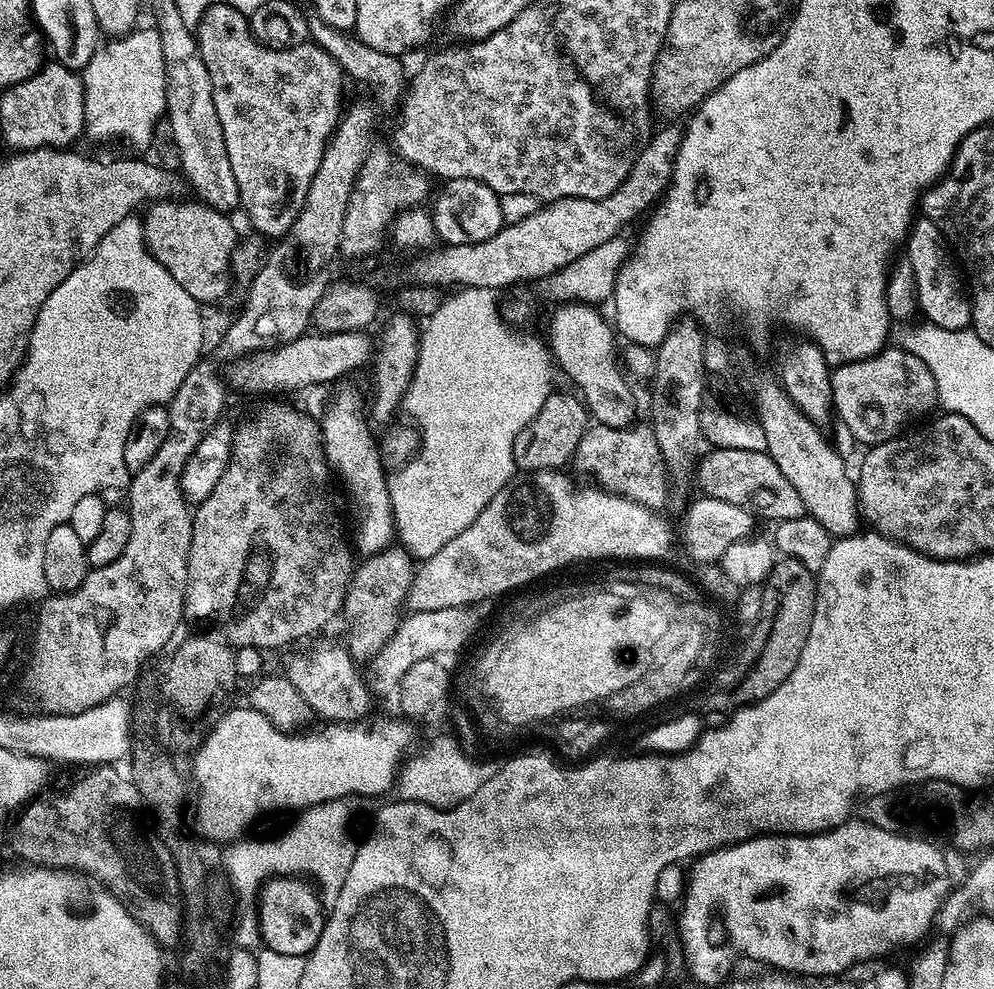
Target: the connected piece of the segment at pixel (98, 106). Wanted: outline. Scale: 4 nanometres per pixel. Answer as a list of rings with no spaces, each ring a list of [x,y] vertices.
[[[154,26],[141,28],[98,47],[81,71],[88,138],[98,142],[126,138],[134,147],[144,148],[151,144],[154,128],[167,113],[162,39]]]

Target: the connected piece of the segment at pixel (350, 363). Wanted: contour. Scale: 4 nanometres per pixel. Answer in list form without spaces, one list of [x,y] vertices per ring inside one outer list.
[[[367,331],[359,332],[325,332],[323,334],[305,334],[294,342],[286,342],[277,348],[253,352],[250,356],[242,356],[231,365],[232,384],[244,392],[292,392],[295,388],[312,388],[315,384],[328,384],[339,376],[356,372],[364,363],[371,361],[374,356],[374,340],[368,337]]]

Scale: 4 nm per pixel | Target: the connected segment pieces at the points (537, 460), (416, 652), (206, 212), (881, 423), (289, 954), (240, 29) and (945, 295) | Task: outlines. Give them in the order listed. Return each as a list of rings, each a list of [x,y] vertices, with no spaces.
[[[552,391],[540,413],[518,434],[512,453],[521,473],[560,470],[575,457],[578,442],[590,427],[590,417],[579,395],[568,392]]]
[[[471,607],[447,608],[446,610],[426,610],[425,612],[409,611],[401,619],[396,633],[378,650],[378,654],[367,665],[366,683],[377,697],[388,696],[397,691],[406,678],[406,670],[414,662],[433,658],[444,658],[447,652],[456,652],[468,644],[468,639],[476,632],[476,616]]]
[[[184,199],[157,200],[149,207],[152,209],[149,210],[148,217],[145,215],[142,220],[144,241],[153,258],[162,262],[162,266],[166,266],[170,274],[174,274],[174,282],[178,282],[178,286],[182,286],[186,294],[190,294],[201,305],[216,304],[219,300],[227,298],[228,291],[231,290],[232,284],[234,285],[234,277],[230,269],[232,253],[238,245],[236,228],[228,221],[229,217],[225,213],[216,211],[208,203],[195,204],[192,200]]]
[[[895,346],[885,347],[869,360],[833,367],[831,374],[835,415],[840,415],[845,430],[864,446],[893,440],[911,425],[911,420],[926,415],[938,404],[934,374],[930,374],[926,362]]]
[[[277,876],[265,883],[259,891],[259,939],[269,948],[269,953],[280,958],[304,958],[314,950],[324,929],[326,909],[311,883],[300,878]]]
[[[223,2],[209,6],[194,33],[213,83],[214,106],[221,118],[230,163],[240,187],[242,211],[261,237],[282,237],[290,230],[294,218],[298,218],[310,182],[322,162],[324,147],[336,131],[342,115],[340,95],[344,92],[345,73],[338,61],[317,44],[305,42],[299,48],[270,48],[261,44],[249,17]]]
[[[927,218],[913,219],[912,227],[909,228],[906,237],[907,248],[906,263],[912,268],[916,280],[916,303],[922,314],[924,311],[923,319],[946,330],[962,330],[969,327],[972,323],[972,301],[962,283],[961,273],[954,263],[953,253],[942,239],[941,228]]]

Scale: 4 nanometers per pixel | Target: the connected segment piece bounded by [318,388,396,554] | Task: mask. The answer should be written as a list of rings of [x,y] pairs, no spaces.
[[[340,388],[332,396],[332,401],[324,408],[324,417],[321,415],[319,417],[318,423],[320,426],[320,441],[324,444],[324,456],[328,460],[329,469],[334,473],[335,479],[340,480],[344,483],[344,488],[348,491],[348,496],[352,499],[352,512],[356,515],[356,540],[354,536],[354,544],[357,549],[358,547],[364,551],[364,554],[375,554],[377,552],[384,551],[385,548],[393,547],[394,537],[396,536],[396,523],[392,517],[392,503],[390,502],[390,490],[388,489],[388,476],[386,475],[386,464],[384,460],[381,459],[381,449],[378,447],[378,440],[375,436],[372,437],[372,431],[374,431],[373,425],[370,423],[369,417],[366,415],[364,408],[364,400],[360,397],[360,392],[356,388]]]

